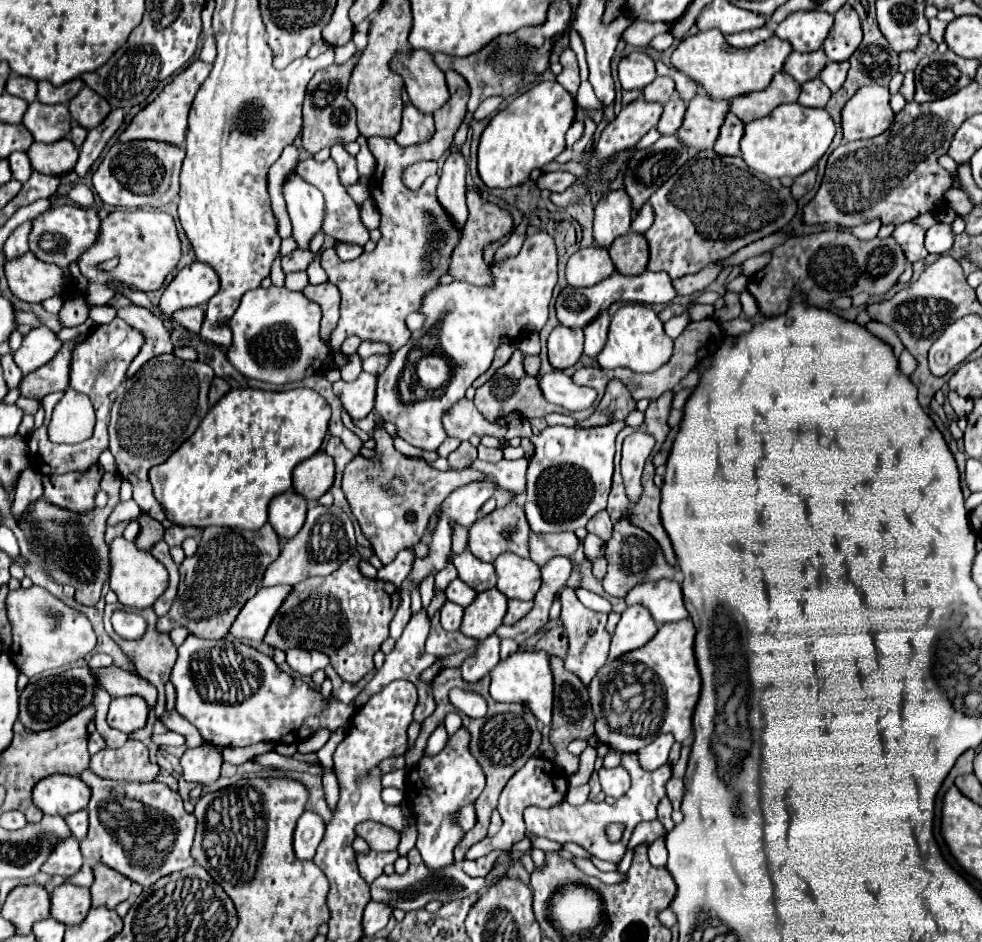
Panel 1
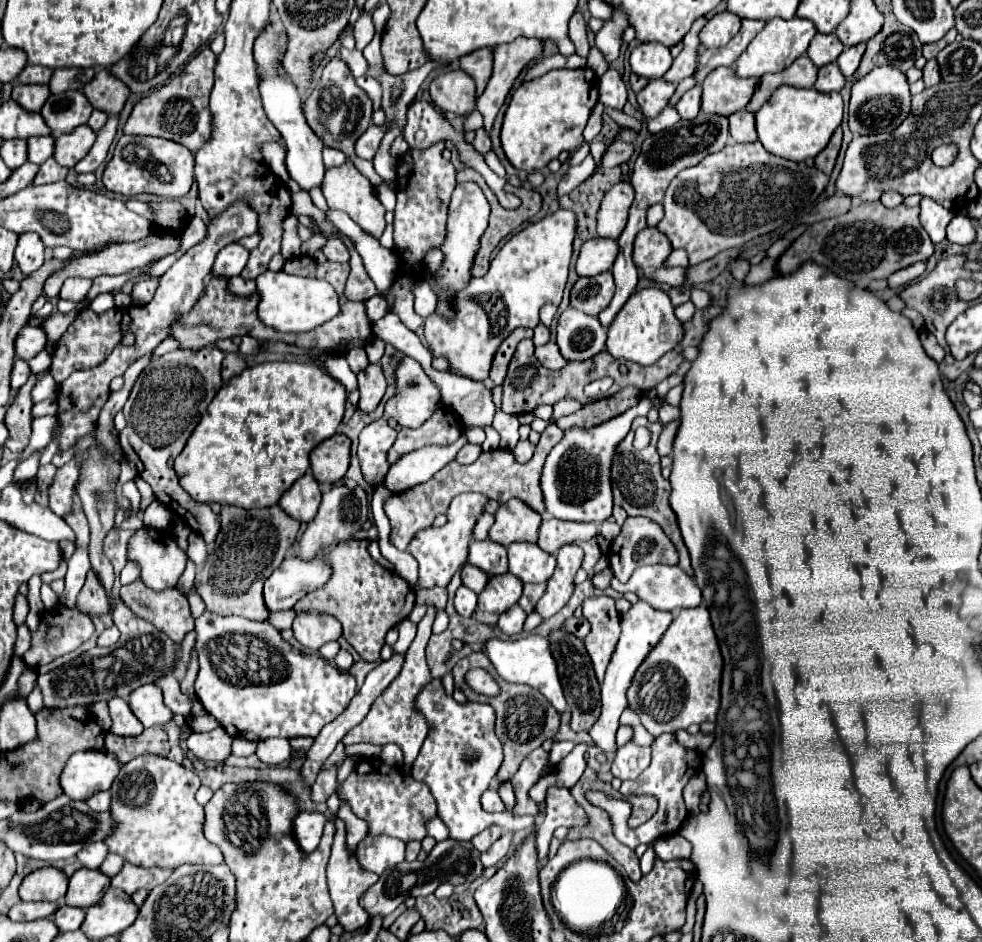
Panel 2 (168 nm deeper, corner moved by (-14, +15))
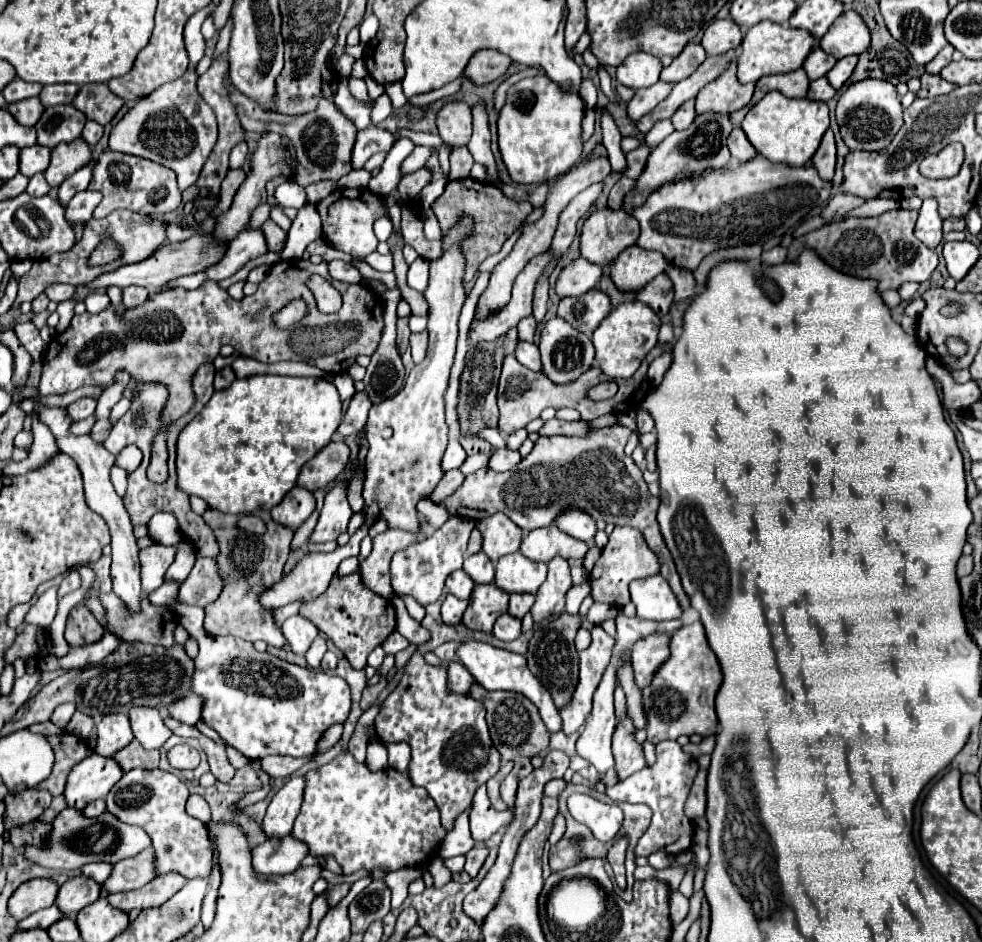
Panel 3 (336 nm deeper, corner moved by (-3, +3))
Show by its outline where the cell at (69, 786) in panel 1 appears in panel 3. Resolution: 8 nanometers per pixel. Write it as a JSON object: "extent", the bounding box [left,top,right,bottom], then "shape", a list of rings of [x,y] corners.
{"extent":[65,754,123,810],"shape":[[[91,754],[79,764],[75,764],[71,774],[67,776],[65,800],[71,808],[83,810],[89,802],[105,798],[121,776],[123,770],[113,758]]]}

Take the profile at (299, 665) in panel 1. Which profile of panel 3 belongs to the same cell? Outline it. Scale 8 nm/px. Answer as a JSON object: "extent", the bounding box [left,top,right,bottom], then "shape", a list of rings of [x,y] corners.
{"extent":[281,614,319,656],"shape":[[[297,614],[297,616],[291,616],[291,618],[287,618],[283,622],[281,632],[287,638],[291,652],[303,656],[309,650],[309,646],[313,644],[313,640],[317,638],[319,630],[311,620],[307,620],[301,614]]]}

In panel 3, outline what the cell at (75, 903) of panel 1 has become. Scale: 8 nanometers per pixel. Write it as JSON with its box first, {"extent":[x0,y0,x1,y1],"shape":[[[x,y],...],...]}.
{"extent":[55,876,101,916],"shape":[[[87,876],[69,878],[59,888],[55,904],[61,912],[71,916],[71,914],[77,914],[81,908],[89,906],[91,902],[95,902],[99,898],[99,892],[101,892],[101,886]]]}

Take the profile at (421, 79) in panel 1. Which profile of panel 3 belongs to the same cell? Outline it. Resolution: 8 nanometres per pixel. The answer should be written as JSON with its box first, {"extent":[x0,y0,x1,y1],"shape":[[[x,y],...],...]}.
{"extent":[437,100,473,148],"shape":[[[459,100],[447,102],[439,110],[437,128],[439,128],[439,136],[445,144],[449,144],[453,148],[467,146],[471,132],[473,132],[471,108],[465,102],[459,102]]]}

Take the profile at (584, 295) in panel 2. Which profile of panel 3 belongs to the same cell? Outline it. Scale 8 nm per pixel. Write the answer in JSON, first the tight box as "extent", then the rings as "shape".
{"extent":[559,288,611,334],"shape":[[[597,288],[559,302],[559,316],[583,334],[591,334],[609,312],[611,300]]]}

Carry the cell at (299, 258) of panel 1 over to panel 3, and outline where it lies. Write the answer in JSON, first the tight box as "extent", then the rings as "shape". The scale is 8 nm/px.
{"extent":[329,260,363,284],"shape":[[[331,260],[329,262],[329,274],[333,280],[347,282],[347,284],[361,284],[363,282],[361,272],[353,264],[347,264],[343,260]]]}

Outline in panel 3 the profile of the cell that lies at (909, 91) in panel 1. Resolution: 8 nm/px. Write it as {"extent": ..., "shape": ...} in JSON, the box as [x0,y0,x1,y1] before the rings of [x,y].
{"extent":[917,74,957,98],"shape":[[[923,74],[921,76],[921,90],[917,92],[919,98],[933,98],[933,96],[943,96],[949,94],[957,88],[957,84],[951,84],[947,80],[943,80],[941,76],[935,74]]]}

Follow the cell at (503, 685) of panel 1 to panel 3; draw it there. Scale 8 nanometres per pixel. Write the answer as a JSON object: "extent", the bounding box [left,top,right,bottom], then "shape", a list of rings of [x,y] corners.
{"extent":[457,640,561,732],"shape":[[[467,640],[457,648],[457,656],[461,660],[461,664],[473,674],[473,678],[487,690],[511,690],[511,692],[521,692],[523,696],[527,696],[537,708],[539,714],[547,726],[549,732],[559,732],[561,730],[561,716],[559,710],[555,708],[551,694],[541,686],[541,682],[529,672],[527,668],[527,660],[521,654],[509,652],[509,650],[501,650],[495,648],[487,642],[477,642],[477,640]]]}

